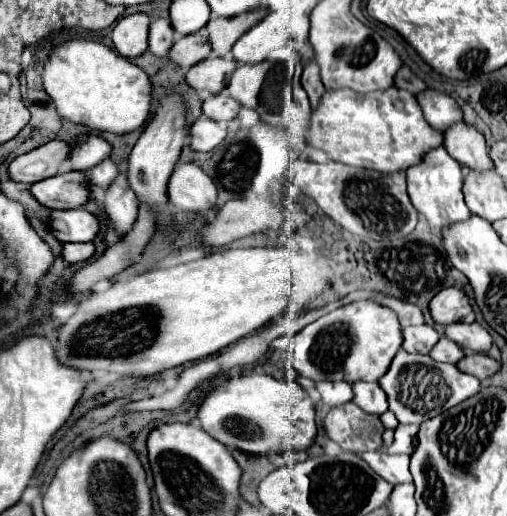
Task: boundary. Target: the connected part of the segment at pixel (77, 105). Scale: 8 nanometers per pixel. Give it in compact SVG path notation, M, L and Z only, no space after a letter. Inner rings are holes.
M68 40L58 44L44 62L40 76L58 114L92 130L126 134L140 128L150 114L152 86L146 72L102 42Z

